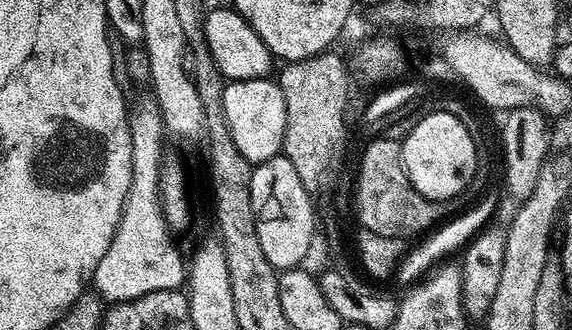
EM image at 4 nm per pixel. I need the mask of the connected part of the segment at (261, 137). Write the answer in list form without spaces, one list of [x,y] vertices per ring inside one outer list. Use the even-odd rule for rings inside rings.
[[[275,78],[225,82],[222,105],[230,137],[234,137],[234,145],[238,145],[238,153],[242,153],[246,161],[255,165],[281,154],[286,133],[286,99]]]

